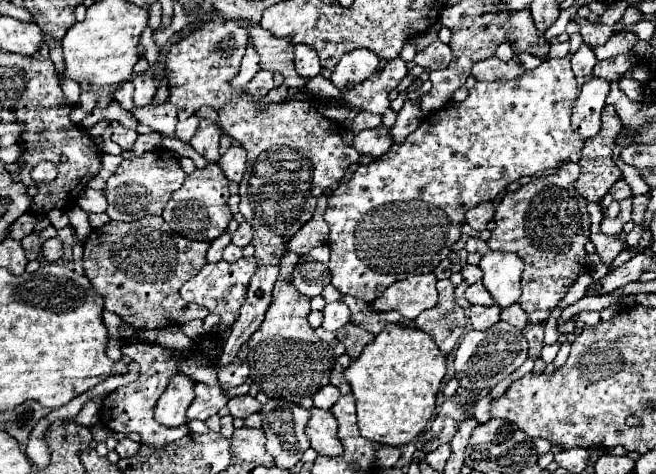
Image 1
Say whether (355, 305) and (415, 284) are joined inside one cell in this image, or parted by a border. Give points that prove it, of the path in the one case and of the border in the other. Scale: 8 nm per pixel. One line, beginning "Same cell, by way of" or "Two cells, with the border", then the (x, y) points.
Two cells, with the border (371, 304), (372, 309), (378, 313), (398, 311), (406, 319), (413, 320)

